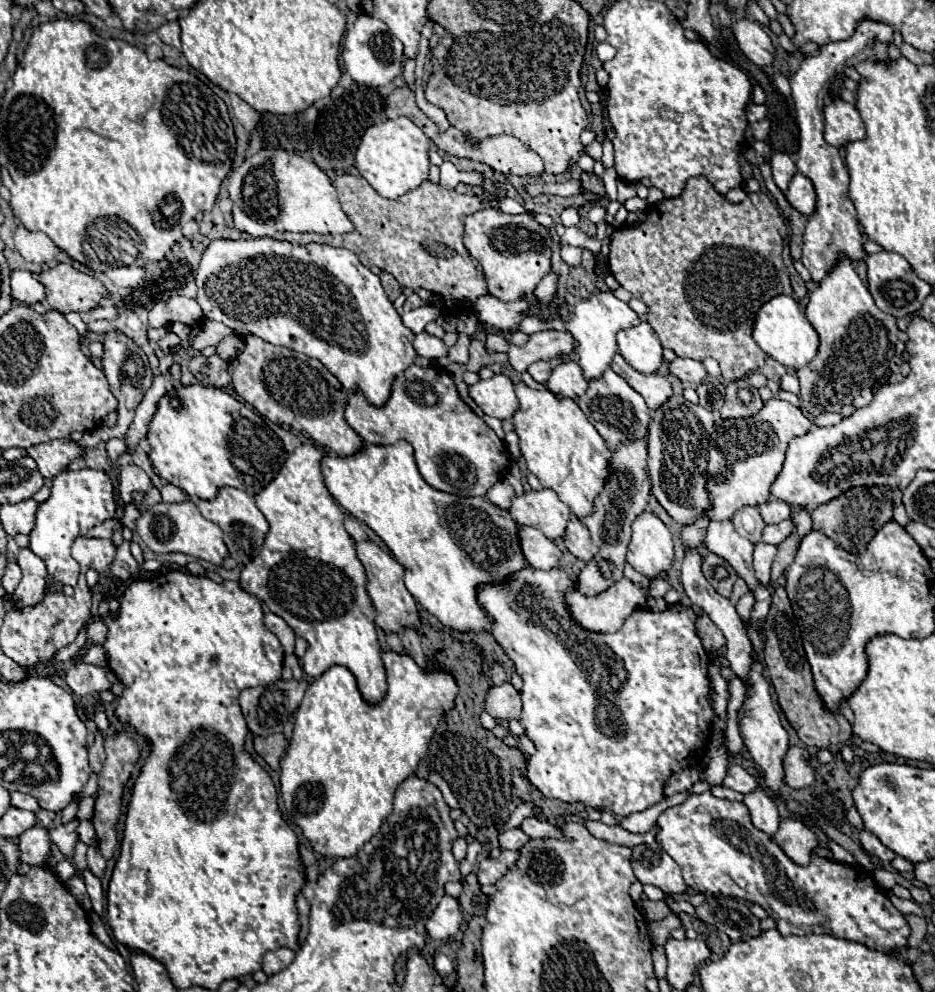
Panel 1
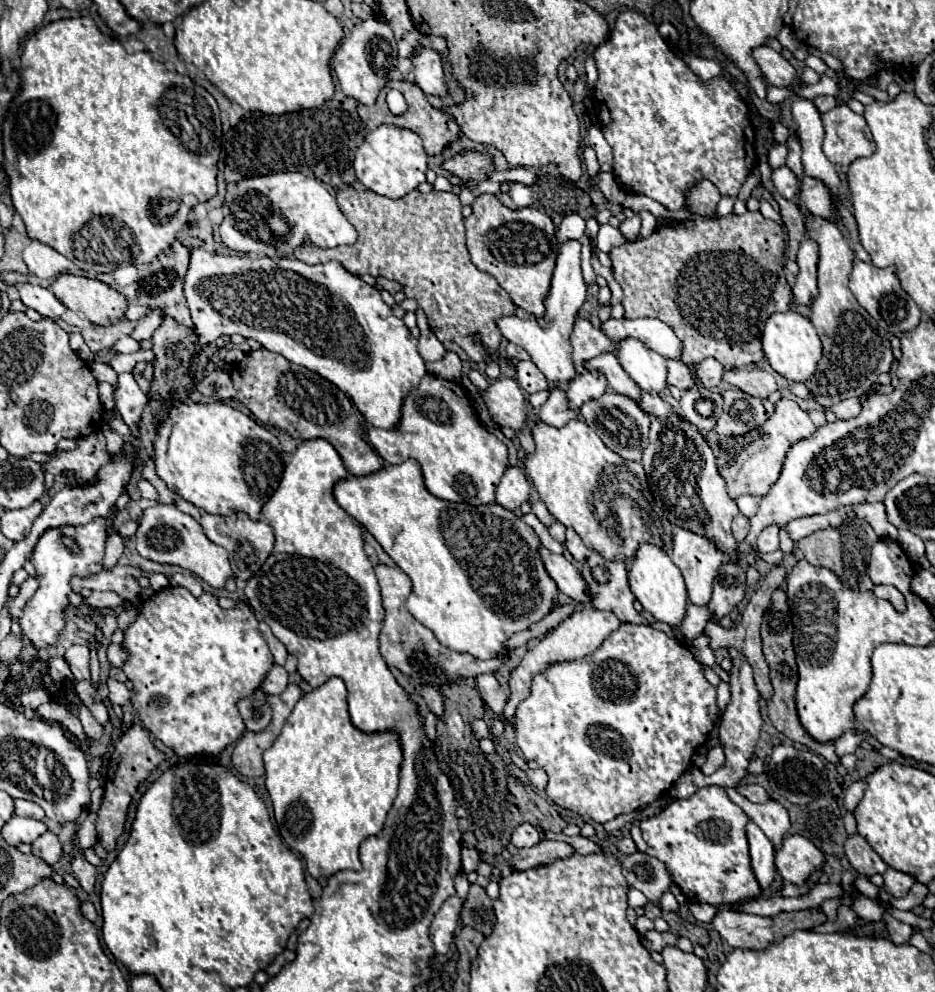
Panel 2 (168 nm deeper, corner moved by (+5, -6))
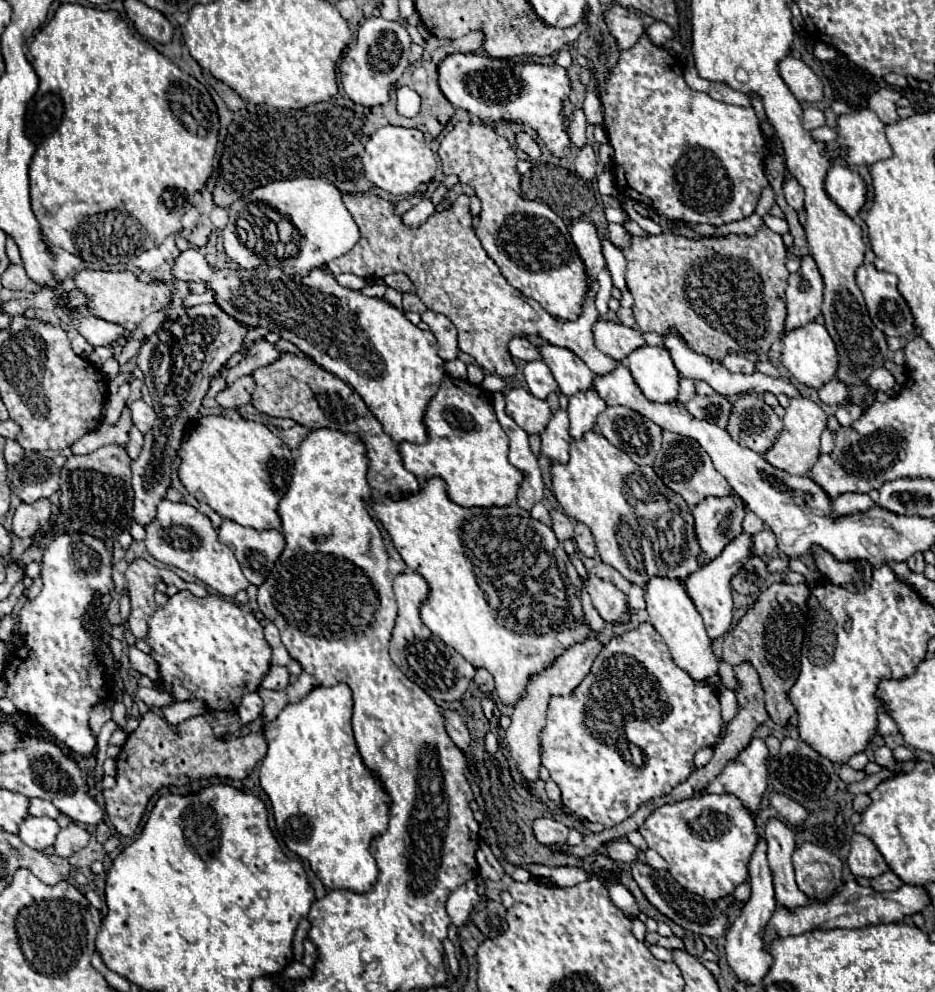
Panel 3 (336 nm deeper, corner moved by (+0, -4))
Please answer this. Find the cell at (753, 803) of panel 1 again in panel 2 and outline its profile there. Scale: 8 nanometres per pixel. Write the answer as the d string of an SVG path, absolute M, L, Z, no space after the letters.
M748 820L746 824L746 836L750 844L750 856L752 856L752 870L760 882L762 888L768 888L776 876L774 868L774 846L768 840L768 836L760 830L760 826L754 820Z

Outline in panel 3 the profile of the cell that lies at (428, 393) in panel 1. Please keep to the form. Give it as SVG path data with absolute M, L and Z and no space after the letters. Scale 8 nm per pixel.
M447 376L429 402L425 426L429 444L399 444L399 452L409 472L423 480L429 476L443 478L447 482L449 498L463 508L511 506L517 502L523 474L507 460L509 438L497 422L491 400L481 386Z

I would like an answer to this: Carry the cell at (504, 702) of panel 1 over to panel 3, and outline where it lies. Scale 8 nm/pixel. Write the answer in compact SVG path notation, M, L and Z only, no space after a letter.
M477 668L477 672L475 672L475 684L479 684L479 690L481 692L493 692L493 676L485 670L485 668Z

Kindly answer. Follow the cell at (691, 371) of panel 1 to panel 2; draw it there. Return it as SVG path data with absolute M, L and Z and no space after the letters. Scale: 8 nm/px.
M706 358L706 360L698 362L698 366L694 366L692 380L696 386L704 386L710 390L710 388L718 386L722 374L724 374L724 368L720 366L720 362L716 362L714 358Z

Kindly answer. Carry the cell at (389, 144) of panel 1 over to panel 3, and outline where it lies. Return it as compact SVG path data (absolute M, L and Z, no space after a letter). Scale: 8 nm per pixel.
M401 126L379 128L365 144L361 160L367 180L393 196L413 196L419 190L419 184L429 184L437 170L435 154L429 148L423 132Z

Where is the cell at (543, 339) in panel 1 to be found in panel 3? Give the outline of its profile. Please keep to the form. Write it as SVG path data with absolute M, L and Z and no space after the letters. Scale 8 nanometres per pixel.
M599 320L593 328L593 334L595 334L597 348L615 360L623 360L633 350L645 346L641 330L615 324L615 322L607 322L607 320Z

